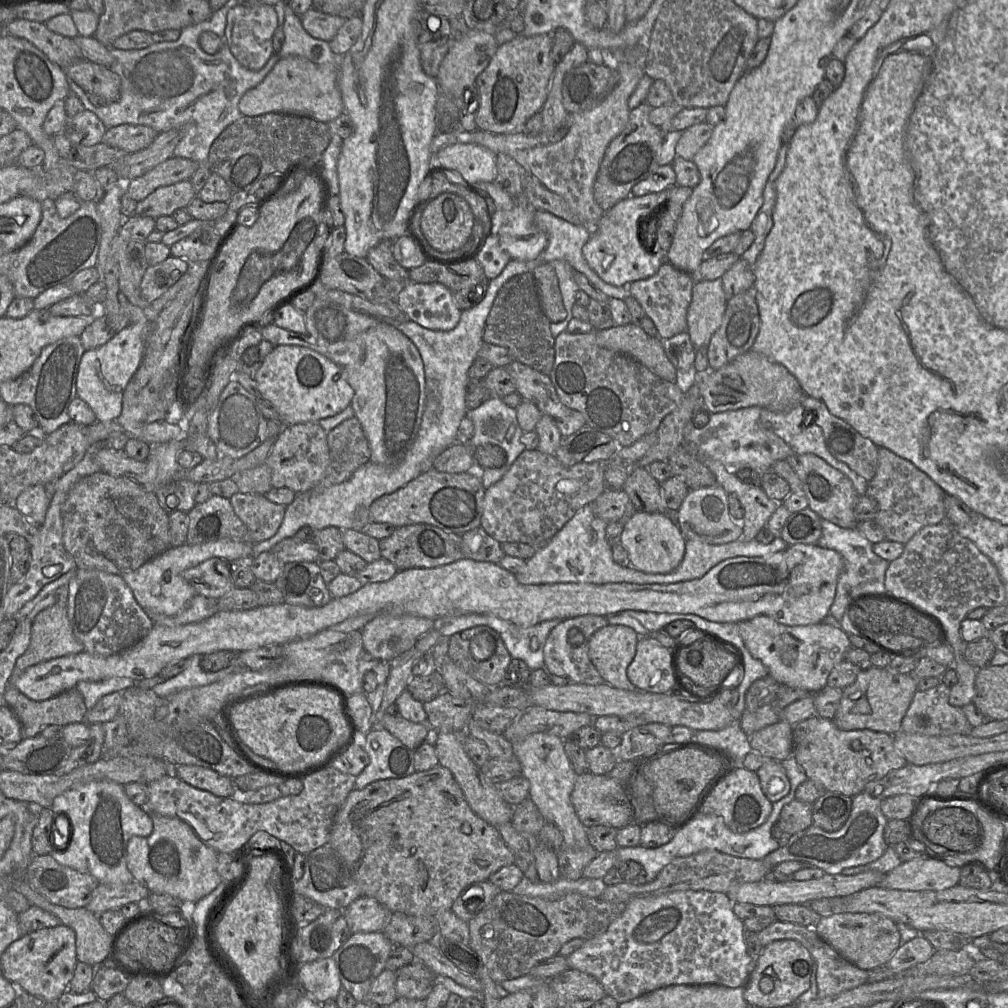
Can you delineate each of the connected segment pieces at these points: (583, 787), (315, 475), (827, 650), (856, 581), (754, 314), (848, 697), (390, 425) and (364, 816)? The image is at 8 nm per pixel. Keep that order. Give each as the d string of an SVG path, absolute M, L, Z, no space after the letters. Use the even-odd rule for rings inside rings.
M578 775L571 802L586 827L605 825L619 829L630 822L630 806L622 784L609 775Z
M318 423L283 426L266 462L274 488L289 488L296 494L307 492L323 479L330 463L327 433Z
M756 616L737 624L745 648L768 670L768 675L779 683L810 693L827 686L831 670L844 660L851 643L840 627L825 623L807 626L786 626L767 616Z
M824 519L821 520L821 527L822 535L817 546L838 552L844 562L843 570L838 578L835 598L829 612L838 622L841 622L849 605L858 597L877 594L879 596L889 595L885 590L885 574L889 562L874 553L873 543L856 528L842 528Z
M752 291L737 294L728 299L722 323L706 347L709 369L720 369L738 356L752 350L759 328L759 310Z
M871 666L861 670L856 680L842 690L842 698L833 717L841 730L868 729L894 735L901 731L901 723L914 694L918 691L913 674L899 674L889 668Z
M384 322L356 336L349 343L348 351L350 360L341 367L342 377L354 391L351 407L368 441L370 461L383 466L397 466L404 460L417 438L425 409L426 384L421 355L401 331Z
M440 765L402 778L377 780L363 789L353 789L334 817L328 844L343 860L358 885L361 896L375 898L391 913L403 912L413 916L435 917L446 910L451 910L454 901L464 888L473 883L487 881L500 868L514 864L514 854L503 841L497 828L472 811L451 771Z

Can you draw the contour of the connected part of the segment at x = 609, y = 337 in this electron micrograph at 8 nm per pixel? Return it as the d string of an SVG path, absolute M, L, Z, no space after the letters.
M629 323L599 330L596 339L600 346L625 354L658 377L675 383L677 369L666 356L661 344L662 339L650 336L639 325Z

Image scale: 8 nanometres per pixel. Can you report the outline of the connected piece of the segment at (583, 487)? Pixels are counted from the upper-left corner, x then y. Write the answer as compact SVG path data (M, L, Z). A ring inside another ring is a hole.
M538 449L536 450L524 450L517 459L513 462L509 470L504 476L495 484L485 489L483 512L481 516L480 527L483 528L487 534L497 540L499 543L505 542L521 542L526 543L535 548L542 547L547 543L584 505L592 503L602 492L605 490L604 485L604 472L607 469L611 460L596 461L591 463L577 462L570 467L563 466L555 456L545 454Z

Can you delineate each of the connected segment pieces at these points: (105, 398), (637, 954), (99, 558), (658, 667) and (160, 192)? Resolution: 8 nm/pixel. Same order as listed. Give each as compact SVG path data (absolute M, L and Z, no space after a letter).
M130 324L104 345L83 353L76 378L77 396L90 406L97 421L112 421L120 416L125 388L139 368L143 353L144 326L142 324Z
M683 890L659 896L638 897L626 903L626 909L620 917L613 921L607 930L585 941L582 947L567 956L569 968L579 970L593 976L605 989L607 995L613 997L619 1004L630 1001L645 993L671 985L721 985L730 988L744 987L751 971L755 967L754 961L747 952L743 921L733 912L732 901L726 893Z
M100 471L80 479L67 493L61 514L63 545L78 569L97 569L121 575L138 569L171 546L170 514L161 507L153 490L127 477Z
M640 637L627 677L640 690L650 693L680 693L674 667L675 652L654 640Z
M191 180L162 186L137 202L135 215L154 219L160 216L172 216L176 210L186 208L195 196Z

